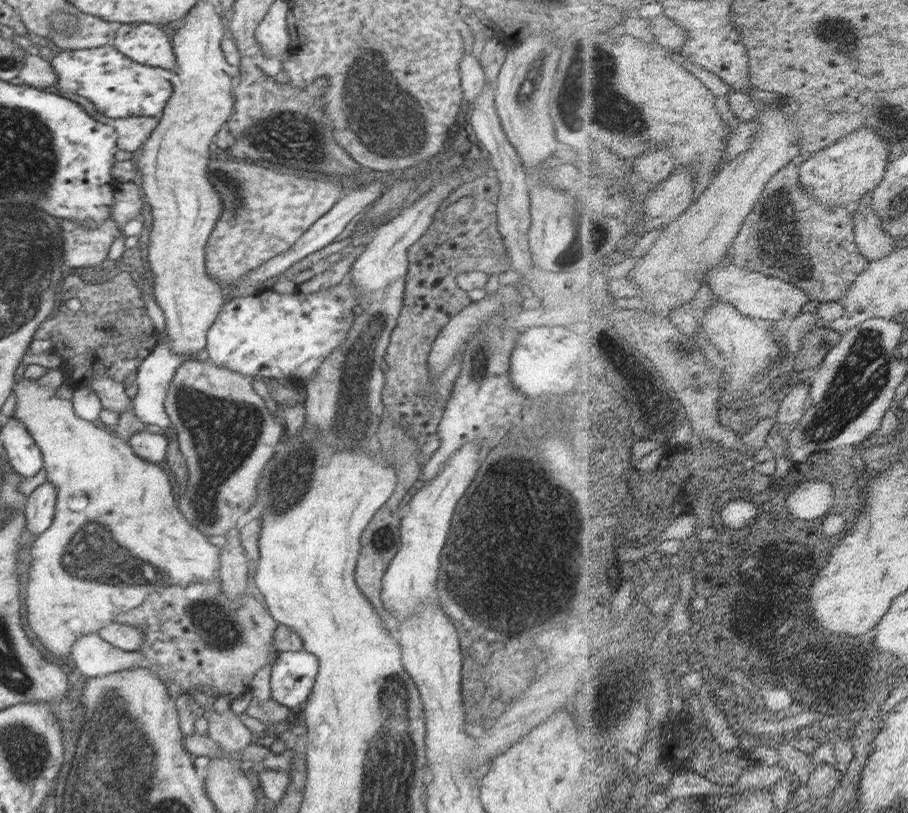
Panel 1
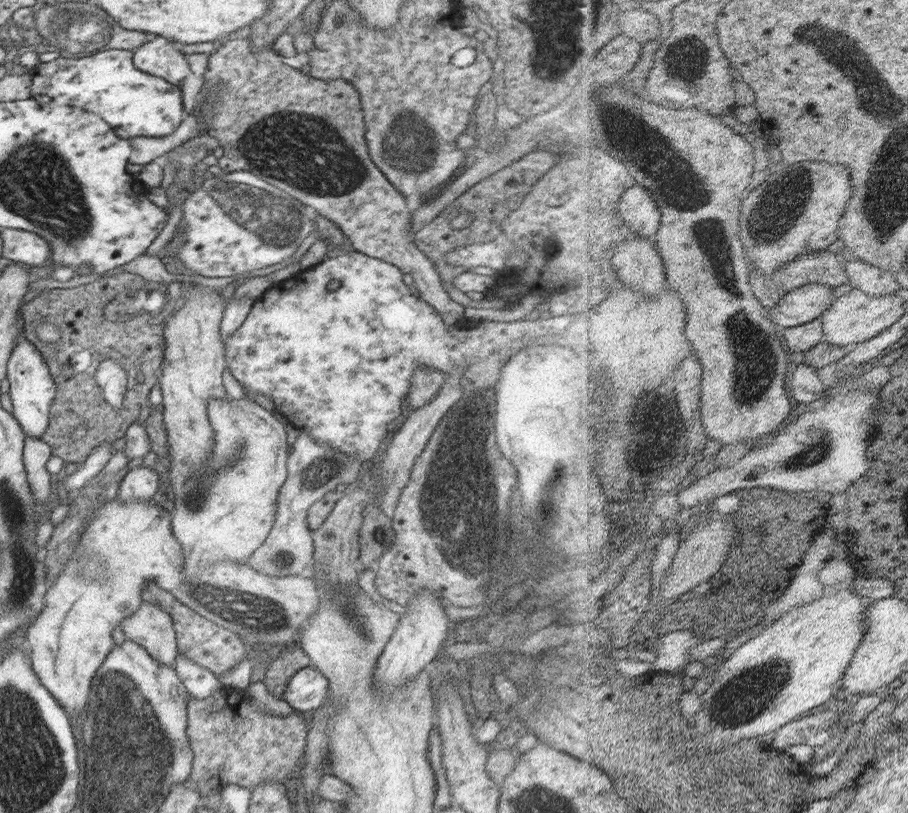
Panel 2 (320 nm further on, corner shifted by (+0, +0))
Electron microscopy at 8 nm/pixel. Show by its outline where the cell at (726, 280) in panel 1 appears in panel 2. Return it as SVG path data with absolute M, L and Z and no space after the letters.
M812 283L786 294L768 315L784 330L814 322L830 310L837 299L836 287Z

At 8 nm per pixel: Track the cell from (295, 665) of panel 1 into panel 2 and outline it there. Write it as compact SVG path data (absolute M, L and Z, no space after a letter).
M308 666L294 675L283 694L296 713L319 709L329 692L329 680L316 668Z

